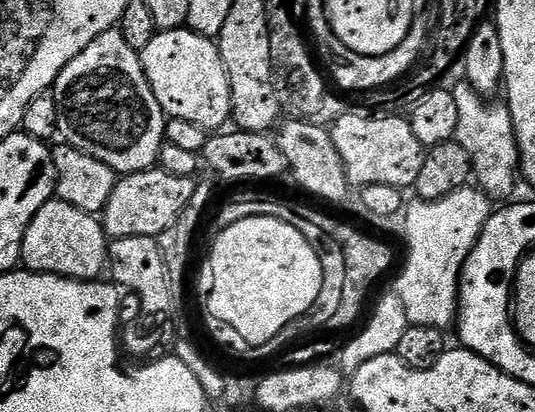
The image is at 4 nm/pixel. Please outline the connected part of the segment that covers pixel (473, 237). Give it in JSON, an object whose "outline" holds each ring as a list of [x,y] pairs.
{"outline":[[[465,186],[454,190],[454,194],[446,194],[446,198],[437,200],[413,199],[407,205],[408,216],[408,261],[396,280],[394,294],[406,310],[407,320],[411,325],[434,326],[435,328],[449,329],[456,318],[459,304],[460,275],[464,269],[466,258],[478,242],[486,222],[494,211],[493,201],[489,200],[485,192],[476,186]]]}

